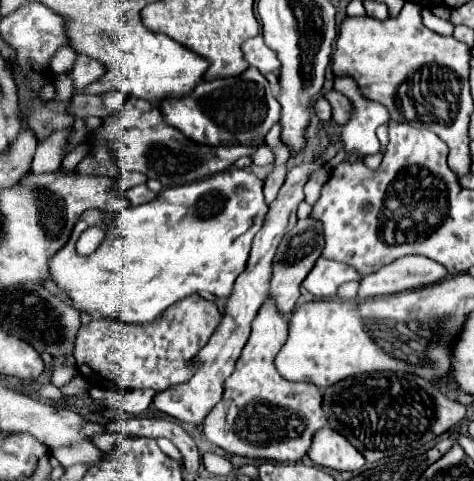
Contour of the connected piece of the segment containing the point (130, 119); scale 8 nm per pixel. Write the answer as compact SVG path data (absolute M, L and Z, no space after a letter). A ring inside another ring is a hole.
M128 98L124 108L118 114L104 120L100 130L96 132L96 144L100 142L110 142L110 146L116 150L116 162L122 170L138 170L146 174L146 164L148 164L150 172L146 176L160 180L166 188L182 184L182 182L204 180L212 174L224 172L240 156L252 156L258 150L258 144L256 146L232 144L232 146L218 146L218 148L196 144L188 140L180 130L168 126L154 104L148 104L146 100L136 100L136 98Z

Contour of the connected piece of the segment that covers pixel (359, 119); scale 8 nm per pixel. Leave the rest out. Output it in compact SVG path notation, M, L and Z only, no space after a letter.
M334 76L334 90L344 94L352 104L352 116L342 126L342 142L348 154L352 150L358 150L360 156L378 152L380 142L376 138L376 128L390 120L388 110L382 104L364 98L352 76Z

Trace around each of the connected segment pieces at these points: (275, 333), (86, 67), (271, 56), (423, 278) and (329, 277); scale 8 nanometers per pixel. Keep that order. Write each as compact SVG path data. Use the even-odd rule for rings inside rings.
M268 300L252 322L252 332L236 362L236 370L224 382L222 400L204 420L204 436L228 454L252 460L300 462L314 432L326 424L320 390L308 382L284 380L274 368L274 356L286 338L288 318L280 316Z
M78 56L70 74L74 80L74 88L84 88L104 74L104 66L98 64L98 60L92 60L90 56Z
M258 34L250 40L246 40L242 44L242 52L244 52L244 58L250 66L258 68L262 74L268 74L268 72L276 72L280 68L280 60L276 56L276 52L272 52L266 44L264 44L264 38Z
M404 256L380 268L372 276L366 276L360 282L358 298L366 300L374 296L386 296L412 288L422 288L442 280L444 276L446 268L442 264L428 260L424 256Z
M320 256L320 260L316 260L312 272L306 276L302 286L308 292L312 292L316 298L330 298L330 296L336 296L336 290L340 284L350 280L360 282L362 278L364 276L360 276L356 268Z

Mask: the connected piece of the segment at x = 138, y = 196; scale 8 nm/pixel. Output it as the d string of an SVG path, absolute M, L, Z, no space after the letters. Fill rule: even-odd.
M140 184L140 186L134 186L134 188L130 188L128 192L124 192L124 198L132 204L132 206L138 206L138 204L146 204L146 202L150 202L152 198L156 198L158 196L158 192L152 192L152 190L148 190L148 186L146 184Z

